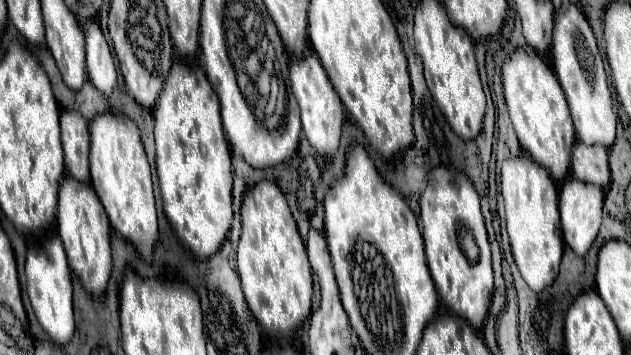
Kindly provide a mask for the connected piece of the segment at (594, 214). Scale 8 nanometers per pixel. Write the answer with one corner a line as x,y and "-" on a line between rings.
569,179
559,189
561,235
579,257
589,251
593,239
597,237
603,199
605,195
601,187
589,187
589,183
577,183
577,179

